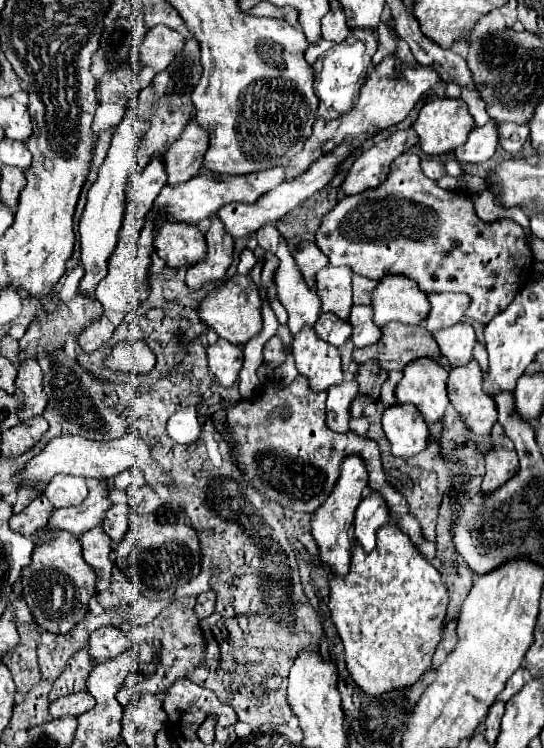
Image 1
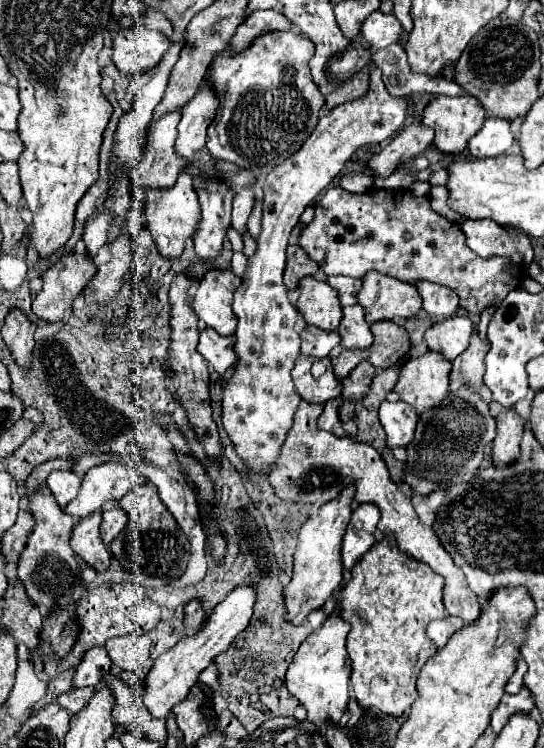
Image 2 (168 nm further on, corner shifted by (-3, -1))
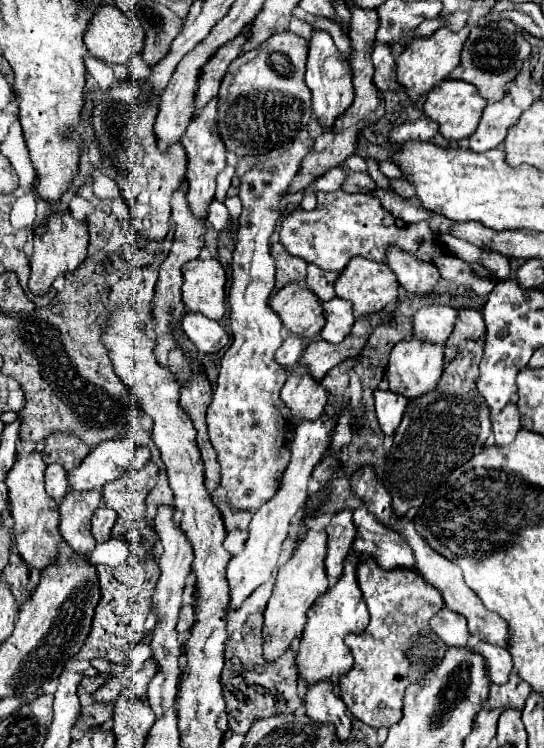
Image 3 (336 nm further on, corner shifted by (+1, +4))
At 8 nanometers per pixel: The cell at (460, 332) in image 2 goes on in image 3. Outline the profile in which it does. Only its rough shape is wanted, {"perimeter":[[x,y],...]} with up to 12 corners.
{"perimeter":[[442,304],[414,314],[414,338],[446,344],[458,310]]}

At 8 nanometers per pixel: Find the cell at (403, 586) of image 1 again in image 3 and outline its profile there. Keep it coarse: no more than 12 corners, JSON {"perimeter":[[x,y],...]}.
{"perimeter":[[358,564],[370,624],[348,634],[352,716],[390,728],[444,652],[440,592],[408,568]]}

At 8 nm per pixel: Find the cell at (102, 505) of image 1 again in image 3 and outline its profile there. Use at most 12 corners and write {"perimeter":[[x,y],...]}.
{"perimeter":[[130,438],[98,444],[70,472],[70,490],[102,490],[128,472]]}

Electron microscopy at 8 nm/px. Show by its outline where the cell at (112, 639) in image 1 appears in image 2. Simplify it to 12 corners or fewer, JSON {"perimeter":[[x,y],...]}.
{"perimeter":[[90,649],[72,677],[72,689],[96,687],[110,671],[106,649]]}

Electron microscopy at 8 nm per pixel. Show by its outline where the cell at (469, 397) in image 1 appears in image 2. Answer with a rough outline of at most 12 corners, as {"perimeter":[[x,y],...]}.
{"perimeter":[[474,331],[470,345],[452,361],[450,385],[482,387],[490,343]]}

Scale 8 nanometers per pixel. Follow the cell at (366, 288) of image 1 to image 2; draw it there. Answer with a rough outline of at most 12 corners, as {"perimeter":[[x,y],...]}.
{"perimeter":[[320,275],[338,291],[342,305],[356,305],[362,281],[354,277]]}

